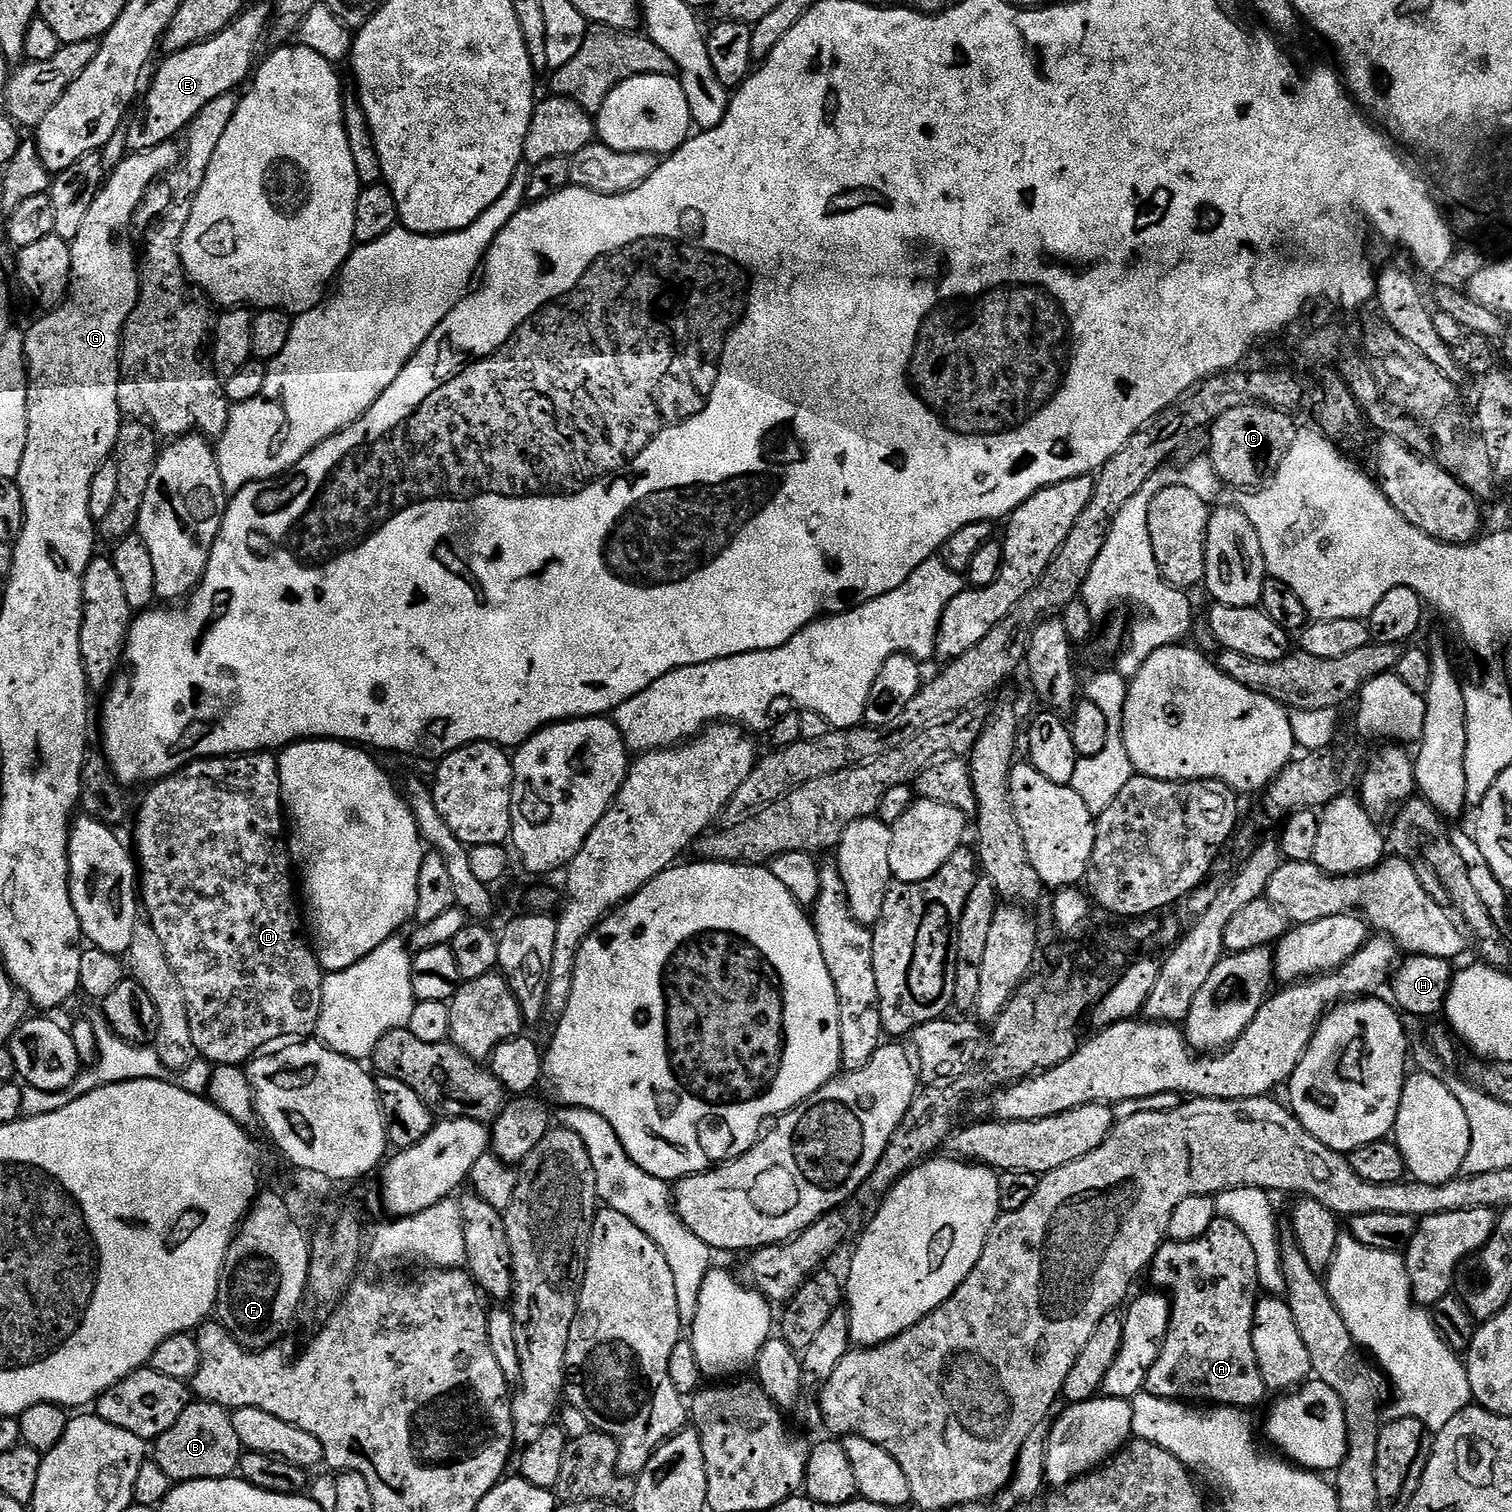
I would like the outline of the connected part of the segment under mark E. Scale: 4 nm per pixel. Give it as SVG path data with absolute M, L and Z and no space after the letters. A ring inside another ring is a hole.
M256 2L214 38L181 52L165 55L160 69L152 76L152 85L149 86L148 93L146 88L138 107L131 113L123 129L128 152L154 150L154 146L175 141L175 136L179 137L192 123L193 118L199 116L207 104L214 102L214 98L235 93L235 88L253 75L252 59L256 56L256 47L269 28L269 5Z

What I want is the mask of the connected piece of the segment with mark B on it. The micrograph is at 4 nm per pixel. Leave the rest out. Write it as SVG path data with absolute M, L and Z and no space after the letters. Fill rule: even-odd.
M190 1402L182 1410L178 1422L157 1436L154 1459L173 1482L186 1480L226 1480L240 1467L242 1445L230 1426L229 1409L217 1404Z

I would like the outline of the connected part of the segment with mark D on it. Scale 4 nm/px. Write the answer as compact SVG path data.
M266 751L195 760L173 776L155 781L148 790L140 804L140 813L136 816L134 856L138 861L138 892L142 897L143 911L144 908L148 911L147 923L154 926L162 947L166 950L170 970L174 970L174 975L182 985L182 994L186 998L190 1014L190 1038L194 1038L197 1053L213 1066L244 1066L269 1050L289 1048L311 1041L316 1036L326 973L316 961L313 945L302 931L302 908L298 903L298 888L297 885L296 888L292 885L294 865L290 844L286 839L286 813L280 798L280 765L277 757L271 751Z

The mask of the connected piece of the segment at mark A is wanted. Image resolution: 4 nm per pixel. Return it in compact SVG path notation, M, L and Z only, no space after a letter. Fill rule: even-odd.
M1217 1218L1210 1226L1210 1230L1202 1238L1197 1240L1168 1240L1161 1244L1156 1257L1152 1259L1150 1273L1157 1289L1170 1294L1170 1303L1172 1306L1172 1321L1168 1324L1168 1333L1164 1339L1162 1350L1158 1354L1158 1362L1150 1366L1148 1375L1147 1391L1160 1400L1179 1400L1181 1402L1211 1402L1216 1406L1227 1406L1230 1408L1243 1408L1252 1410L1252 1407L1259 1402L1263 1396L1266 1396L1262 1370L1258 1370L1258 1358L1254 1358L1254 1342L1252 1341L1252 1327L1254 1326L1254 1310L1256 1302L1261 1295L1262 1289L1258 1282L1258 1258L1254 1258L1254 1249L1250 1247L1250 1241L1246 1239L1246 1234L1234 1226L1234 1222L1221 1220Z

